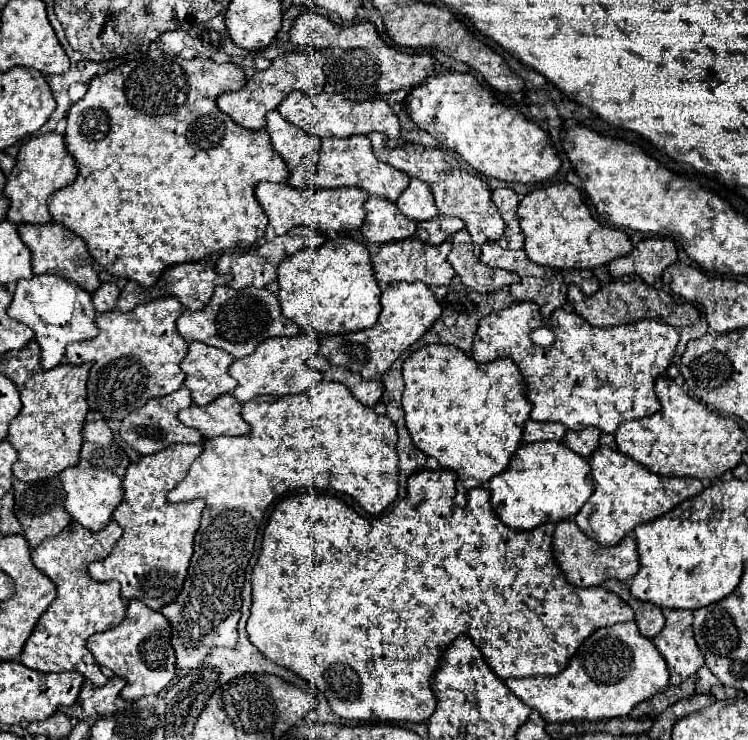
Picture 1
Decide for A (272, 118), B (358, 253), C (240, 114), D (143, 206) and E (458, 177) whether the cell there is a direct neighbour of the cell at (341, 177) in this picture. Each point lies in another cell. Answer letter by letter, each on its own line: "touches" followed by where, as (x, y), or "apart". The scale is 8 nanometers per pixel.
A: touches (317, 162)
B: apart
C: apart
D: apart
E: touches (385, 161)

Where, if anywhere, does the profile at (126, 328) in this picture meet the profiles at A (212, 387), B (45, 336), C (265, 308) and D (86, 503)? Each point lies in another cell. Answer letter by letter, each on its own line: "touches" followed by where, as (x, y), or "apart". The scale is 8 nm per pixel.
A: touches (181, 367)
B: touches (85, 339)
C: touches (178, 328)
D: touches (105, 420)

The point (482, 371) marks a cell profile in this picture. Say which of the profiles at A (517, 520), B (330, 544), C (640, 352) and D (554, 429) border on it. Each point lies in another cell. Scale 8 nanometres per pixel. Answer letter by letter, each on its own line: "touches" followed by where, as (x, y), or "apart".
A: touches (506, 466)
B: touches (456, 480)
C: touches (518, 371)
D: touches (522, 429)

